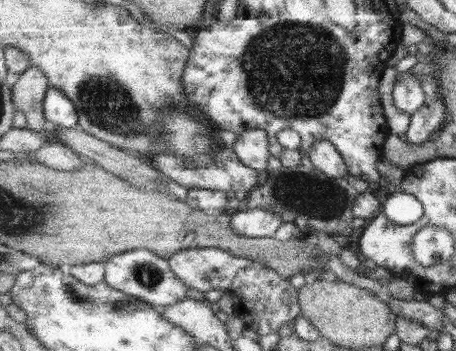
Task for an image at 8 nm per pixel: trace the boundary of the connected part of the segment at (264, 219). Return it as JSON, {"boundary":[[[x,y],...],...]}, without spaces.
{"boundary":[[[257,207],[245,209],[244,211],[231,212],[233,229],[237,233],[255,238],[273,237],[283,224],[283,219],[279,214]]]}

